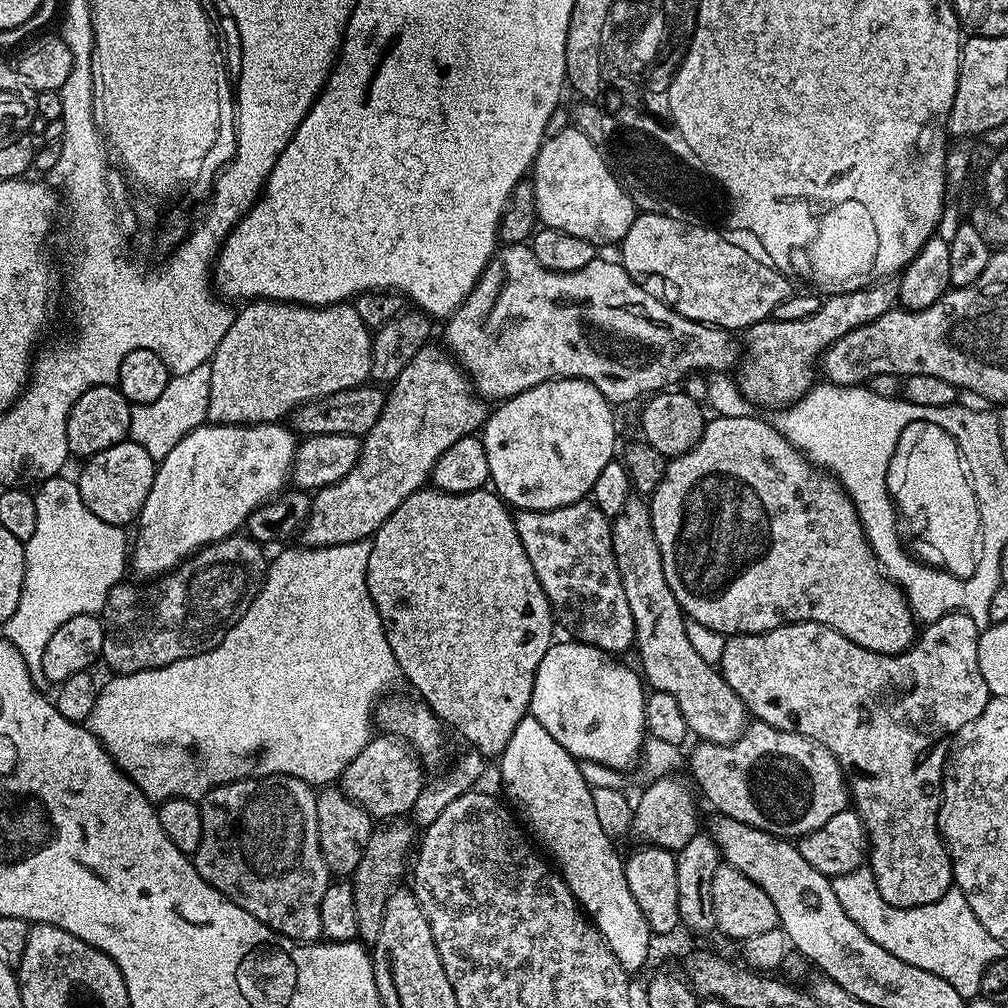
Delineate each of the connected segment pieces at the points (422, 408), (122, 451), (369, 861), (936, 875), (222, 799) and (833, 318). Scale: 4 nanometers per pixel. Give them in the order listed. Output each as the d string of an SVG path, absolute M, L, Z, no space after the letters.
M432 347L418 350L390 384L384 398L382 418L378 418L378 422L374 422L372 429L363 436L354 470L350 470L346 478L319 489L312 496L312 509L302 529L302 540L307 547L342 546L375 536L382 522L386 522L386 518L390 518L390 514L394 514L410 494L421 491L429 483L434 462L438 462L438 458L442 458L458 438L466 438L483 429L489 405L474 391L468 373L459 363L443 347Z
M132 439L123 440L120 444L110 446L110 450L102 450L98 454L87 457L83 461L84 469L78 475L82 502L90 506L102 522L128 526L140 515L142 506L146 502L146 494L150 494L150 486L156 477L157 461L142 450Z
M396 818L385 828L377 827L372 833L372 837L366 842L364 853L362 854L362 862L358 862L358 866L350 877L350 883L354 890L354 906L357 908L358 914L358 937L365 945L371 946L375 944L378 934L382 934L382 918L386 914L386 902L390 898L390 894L401 883L400 875L404 872L404 863L409 863L410 852L408 856L408 847L413 847L414 836L412 840L413 825L405 822L403 819Z
M947 612L933 624L927 625L912 641L912 645L905 652L898 653L897 656L887 656L866 650L862 646L858 646L858 642L850 642L850 638L838 634L838 630L825 624L815 624L809 620L805 624L784 624L781 628L775 628L769 632L755 632L749 636L737 634L727 637L724 641L718 671L724 675L724 680L730 686L730 690L734 690L734 694L738 694L738 698L742 698L745 709L751 715L753 712L756 715L753 717L761 724L769 724L778 730L809 736L814 742L826 746L826 750L830 750L830 754L834 754L834 758L841 768L850 770L848 780L850 800L854 805L854 811L859 814L860 820L864 823L866 844L870 849L870 867L876 879L878 894L882 894L882 898L887 904L895 908L921 908L930 902L938 902L938 898L942 898L942 894L946 894L954 884L952 859L948 857L948 849L942 843L938 823L940 797L944 770L948 762L950 738L955 736L960 729L965 728L967 724L976 720L978 714L982 714L982 710L986 710L990 699L986 678L982 678L982 670L978 670L980 633L981 629L974 626L974 618L970 618L964 612Z
M256 776L212 788L199 801L204 837L194 853L194 863L203 880L242 906L242 910L254 914L270 930L302 944L321 939L322 894L326 894L330 882L318 838L316 797L313 785L293 776Z
M877 282L868 288L827 297L820 309L810 314L810 318L794 322L769 318L751 324L742 332L744 353L738 364L738 387L741 394L748 399L749 405L761 404L764 408L772 408L771 410L796 403L813 387L812 363L815 360L817 363L829 346L838 342L838 338L850 334L850 330L858 330L858 326L866 326L866 322L874 322L874 318L891 312L897 304L897 285L892 282Z

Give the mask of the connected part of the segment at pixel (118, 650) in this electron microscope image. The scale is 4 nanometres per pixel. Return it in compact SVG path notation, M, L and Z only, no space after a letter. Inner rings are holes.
M237 534L228 536L225 540L219 540L213 544L208 544L205 548L189 556L184 563L172 569L171 572L159 577L149 588L135 588L129 582L121 582L115 584L108 595L108 602L104 605L102 613L103 619L106 621L106 631L104 634L104 654L103 663L108 663L113 673L127 674L130 672L146 672L154 668L162 666L170 666L170 662L178 662L182 658L194 658L198 654L202 654L206 650L210 650L214 646L218 646L218 642L222 642L222 638L231 630L238 622L238 618L242 618L242 614L246 614L246 610L250 610L250 602L254 602L256 595L260 593L260 586L264 582L264 576L268 573L270 563L269 557L264 557L265 549L257 544L251 536L247 534Z

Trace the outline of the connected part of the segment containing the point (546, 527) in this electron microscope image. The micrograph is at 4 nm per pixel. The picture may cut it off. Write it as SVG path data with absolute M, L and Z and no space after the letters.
M585 498L570 506L562 506L549 512L517 511L514 519L518 538L522 538L522 546L526 550L526 558L530 558L530 566L534 566L534 574L538 574L538 582L552 603L555 619L569 628L571 635L581 644L589 644L604 652L624 654L636 643L636 627L634 614L630 614L630 602L626 602L626 590L622 590L622 578L618 574L618 566L612 549L612 526L609 517L598 510L591 499Z

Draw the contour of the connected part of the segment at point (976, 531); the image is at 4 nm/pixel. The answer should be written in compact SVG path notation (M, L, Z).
M914 418L900 428L892 454L888 458L890 474L886 474L884 492L892 510L896 542L902 558L908 558L912 564L956 582L966 582L966 576L980 574L974 570L980 568L980 546L984 546L982 528L986 524L982 524L982 510L978 508L978 504L982 504L982 492L976 490L974 474L962 448L960 436L936 420Z

